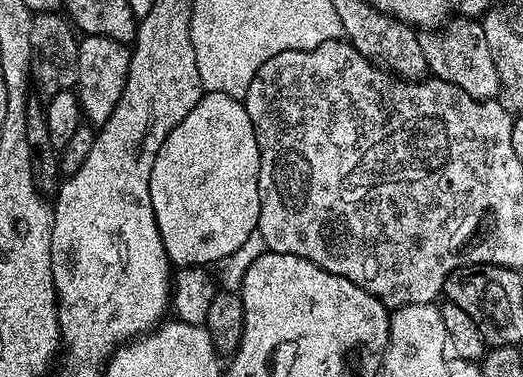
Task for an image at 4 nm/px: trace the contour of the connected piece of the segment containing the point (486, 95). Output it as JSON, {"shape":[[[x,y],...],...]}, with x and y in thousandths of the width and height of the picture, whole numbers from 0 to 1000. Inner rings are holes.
{"shape":[[[872,42],[845,72],[811,85],[801,111],[822,202],[866,220],[866,231],[881,231],[889,252],[914,268],[937,268],[956,255],[958,196],[943,167],[935,114],[927,114],[927,82],[914,53]]]}

